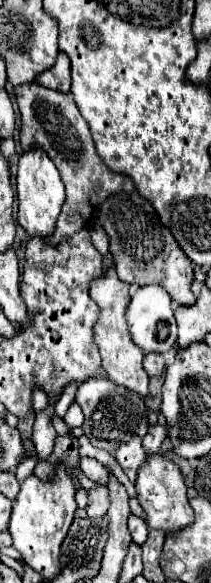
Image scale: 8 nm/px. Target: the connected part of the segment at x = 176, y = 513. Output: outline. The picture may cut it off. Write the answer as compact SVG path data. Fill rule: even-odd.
M159 452L147 454L143 466L139 468L135 488L137 488L137 500L147 514L149 528L163 530L163 532L175 532L193 522L193 510L187 500L187 488L183 482L183 474L181 474L179 466L173 460L165 458L163 454L159 454Z

